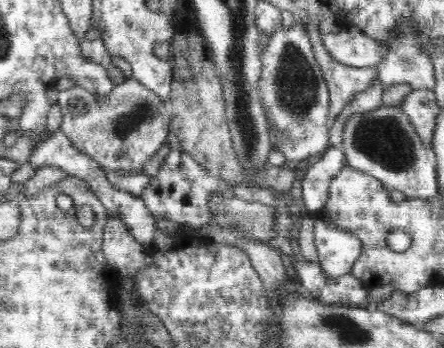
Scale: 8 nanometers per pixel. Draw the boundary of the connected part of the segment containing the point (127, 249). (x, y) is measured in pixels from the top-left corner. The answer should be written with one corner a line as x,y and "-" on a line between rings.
109,215
104,229
102,253
107,260
108,267
112,267
119,276
131,279
139,270
149,268
153,264
150,256
141,244
131,235
129,229
121,219

